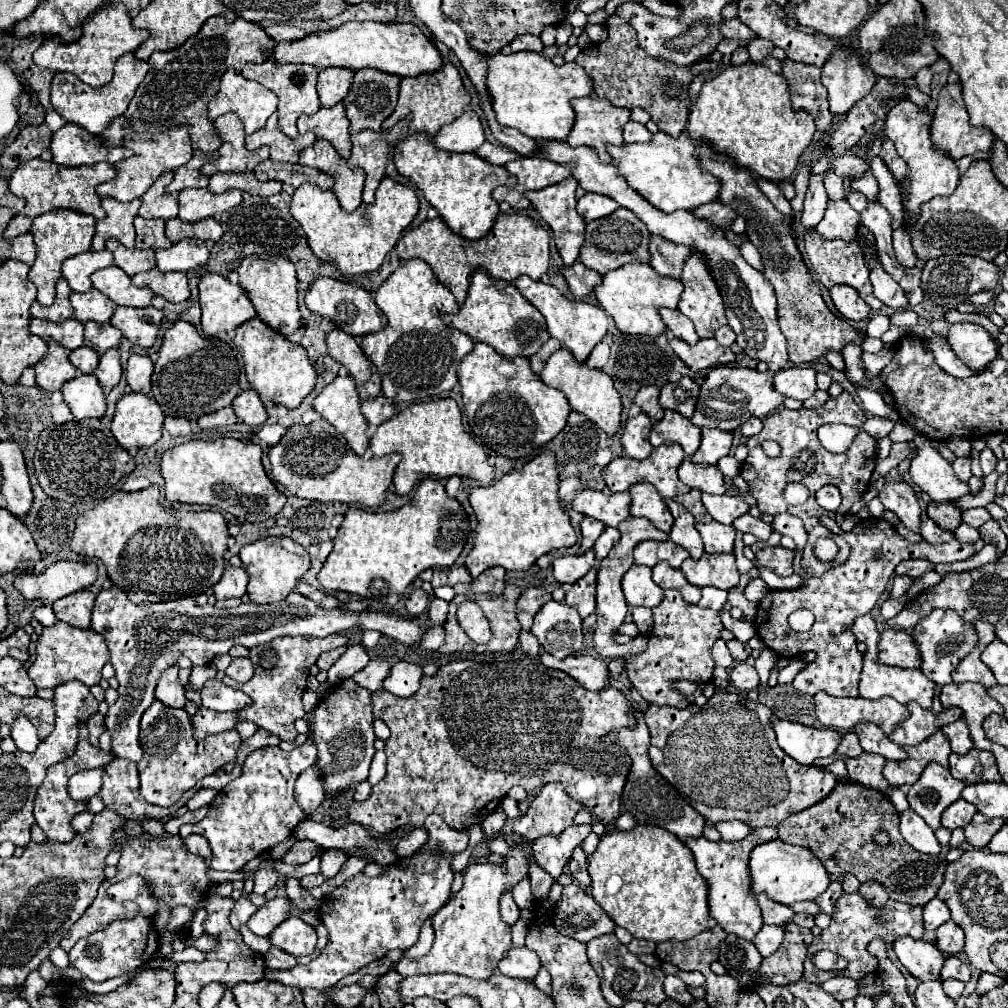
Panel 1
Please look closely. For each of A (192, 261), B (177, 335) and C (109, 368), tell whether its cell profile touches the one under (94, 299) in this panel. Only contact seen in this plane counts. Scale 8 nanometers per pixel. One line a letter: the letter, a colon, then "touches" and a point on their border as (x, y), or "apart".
A: apart
B: apart
C: apart

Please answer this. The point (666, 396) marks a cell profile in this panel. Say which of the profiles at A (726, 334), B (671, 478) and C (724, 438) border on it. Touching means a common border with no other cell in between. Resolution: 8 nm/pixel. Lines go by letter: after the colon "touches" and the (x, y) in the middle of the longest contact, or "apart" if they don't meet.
A: apart
B: apart
C: apart

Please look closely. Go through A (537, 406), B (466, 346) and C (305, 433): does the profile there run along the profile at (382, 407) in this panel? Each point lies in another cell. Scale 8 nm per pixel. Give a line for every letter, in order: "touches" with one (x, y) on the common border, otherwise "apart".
A: apart
B: touches (389, 398)
C: apart

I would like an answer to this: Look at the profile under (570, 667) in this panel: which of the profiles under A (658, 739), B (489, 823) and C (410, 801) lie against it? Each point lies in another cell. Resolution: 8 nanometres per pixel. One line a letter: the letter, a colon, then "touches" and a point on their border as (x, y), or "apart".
A: apart
B: apart
C: touches (571, 676)

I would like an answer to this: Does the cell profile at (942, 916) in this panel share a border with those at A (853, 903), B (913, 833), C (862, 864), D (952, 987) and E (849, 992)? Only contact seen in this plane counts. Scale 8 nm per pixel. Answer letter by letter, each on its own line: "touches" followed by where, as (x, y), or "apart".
A: touches (922, 919)
B: apart
C: touches (928, 900)
D: apart
E: apart

